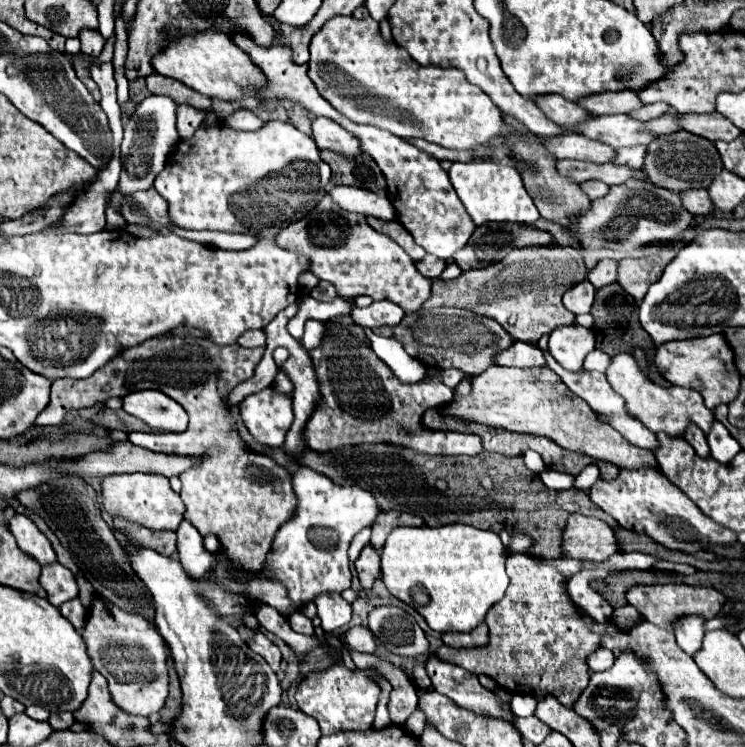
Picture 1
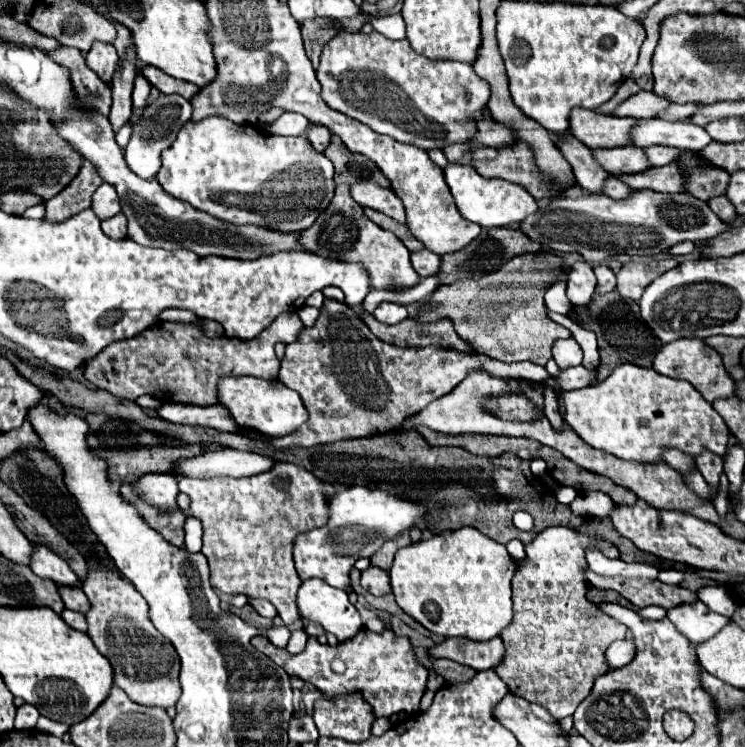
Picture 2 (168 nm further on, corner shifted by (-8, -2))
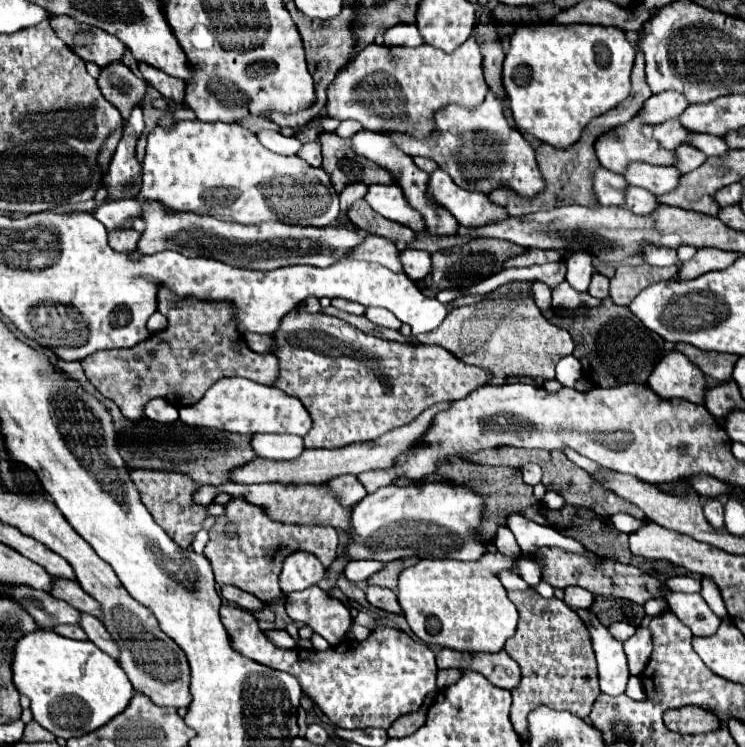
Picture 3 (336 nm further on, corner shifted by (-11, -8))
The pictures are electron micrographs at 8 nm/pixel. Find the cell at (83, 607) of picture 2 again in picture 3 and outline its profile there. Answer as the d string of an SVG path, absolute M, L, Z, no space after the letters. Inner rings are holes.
M80 613L80 627L86 631L88 639L98 647L102 649L104 653L108 653L110 657L118 657L118 647L116 643L112 641L112 637L108 635L108 631L104 629L104 625L100 623L100 619L92 617L90 613Z

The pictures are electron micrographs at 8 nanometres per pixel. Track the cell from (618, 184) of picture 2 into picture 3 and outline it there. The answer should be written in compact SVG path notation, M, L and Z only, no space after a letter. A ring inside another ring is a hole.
M628 187L626 189L626 203L624 207L628 207L632 213L636 215L648 215L656 209L658 201L656 201L656 195L646 191L646 189L640 189L640 187Z

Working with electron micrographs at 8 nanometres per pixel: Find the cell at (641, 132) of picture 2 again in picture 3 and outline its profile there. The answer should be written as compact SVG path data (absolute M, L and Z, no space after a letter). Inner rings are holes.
M688 133L686 145L692 145L700 151L704 151L704 155L724 155L728 151L728 145L724 143L722 137L716 135L706 135L706 133Z

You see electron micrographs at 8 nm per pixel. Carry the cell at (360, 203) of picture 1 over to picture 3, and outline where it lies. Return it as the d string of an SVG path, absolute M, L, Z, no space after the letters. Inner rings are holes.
M396 183L394 185L370 185L364 199L382 217L396 221L400 225L406 225L416 233L424 231L424 221L420 213L408 205L402 189Z

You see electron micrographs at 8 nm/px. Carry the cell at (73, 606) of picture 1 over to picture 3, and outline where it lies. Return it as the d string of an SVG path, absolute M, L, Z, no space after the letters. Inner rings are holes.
M56 625L54 629L58 635L62 637L70 637L70 639L86 639L86 633L80 625Z

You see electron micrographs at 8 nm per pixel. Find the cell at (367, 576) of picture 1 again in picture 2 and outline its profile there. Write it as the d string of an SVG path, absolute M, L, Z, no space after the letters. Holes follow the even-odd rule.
M369 567L367 571L361 573L361 587L365 591L369 591L371 595L375 595L375 597L387 595L391 591L389 573L387 571L381 571L377 567Z

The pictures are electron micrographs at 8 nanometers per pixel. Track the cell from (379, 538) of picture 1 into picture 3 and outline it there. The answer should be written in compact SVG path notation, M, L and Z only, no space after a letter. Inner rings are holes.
M408 557L408 559L396 559L392 563L386 563L378 573L374 573L368 579L368 585L380 585L380 587L388 587L388 589L396 589L396 581L398 575L404 567L418 563L418 557Z

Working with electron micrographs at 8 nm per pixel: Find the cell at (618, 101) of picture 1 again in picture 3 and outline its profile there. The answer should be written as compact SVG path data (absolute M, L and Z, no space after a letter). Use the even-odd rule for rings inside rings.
M664 91L664 93L652 95L642 105L640 113L636 113L636 117L648 125L656 125L656 123L676 119L686 107L688 107L688 101L678 91Z

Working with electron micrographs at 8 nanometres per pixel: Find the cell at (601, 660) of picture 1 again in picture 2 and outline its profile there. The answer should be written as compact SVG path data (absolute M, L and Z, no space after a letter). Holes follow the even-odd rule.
M621 639L615 641L609 649L607 649L607 661L613 667L623 667L627 663L631 663L635 657L635 643L633 639Z

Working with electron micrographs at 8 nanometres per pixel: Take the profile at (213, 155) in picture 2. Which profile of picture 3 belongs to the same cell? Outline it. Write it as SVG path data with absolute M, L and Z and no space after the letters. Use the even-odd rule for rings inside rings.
M180 121L172 129L156 127L148 135L148 147L144 157L144 175L142 189L136 197L104 203L98 209L90 211L106 229L132 227L130 219L140 217L140 201L160 201L172 211L190 211L200 215L212 215L220 221L258 225L264 221L280 221L288 225L304 227L326 227L332 225L340 215L338 193L332 189L330 177L322 167L312 167L298 155L278 155L268 151L252 131L234 123L204 123L204 121Z

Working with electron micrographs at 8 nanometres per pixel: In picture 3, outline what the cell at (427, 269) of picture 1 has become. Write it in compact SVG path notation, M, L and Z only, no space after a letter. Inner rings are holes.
M408 247L402 249L402 265L404 265L404 273L412 281L420 281L432 271L430 253L418 249L408 249Z

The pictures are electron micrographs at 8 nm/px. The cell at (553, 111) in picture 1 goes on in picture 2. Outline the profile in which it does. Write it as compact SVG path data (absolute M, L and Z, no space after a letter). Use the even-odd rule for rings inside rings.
M573 109L571 111L571 131L585 143L589 149L613 149L631 145L631 129L637 125L637 119L601 115L591 109Z

